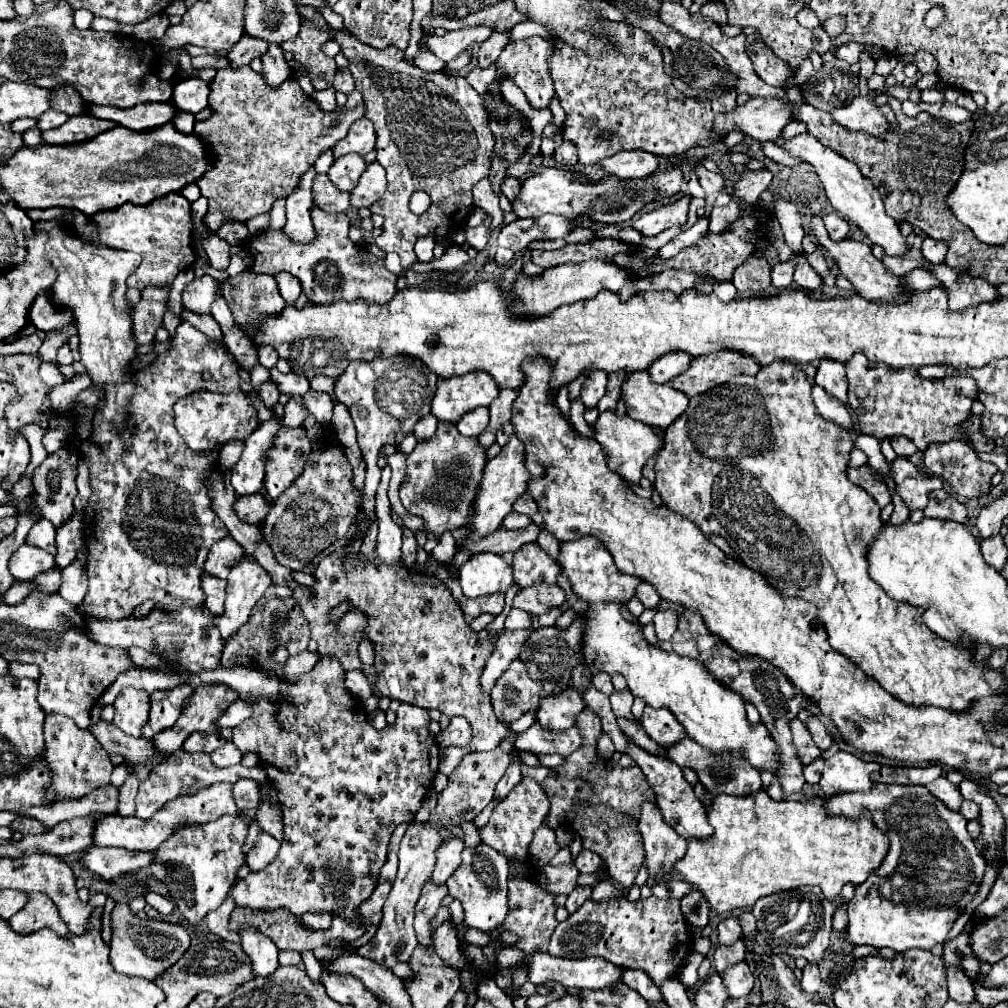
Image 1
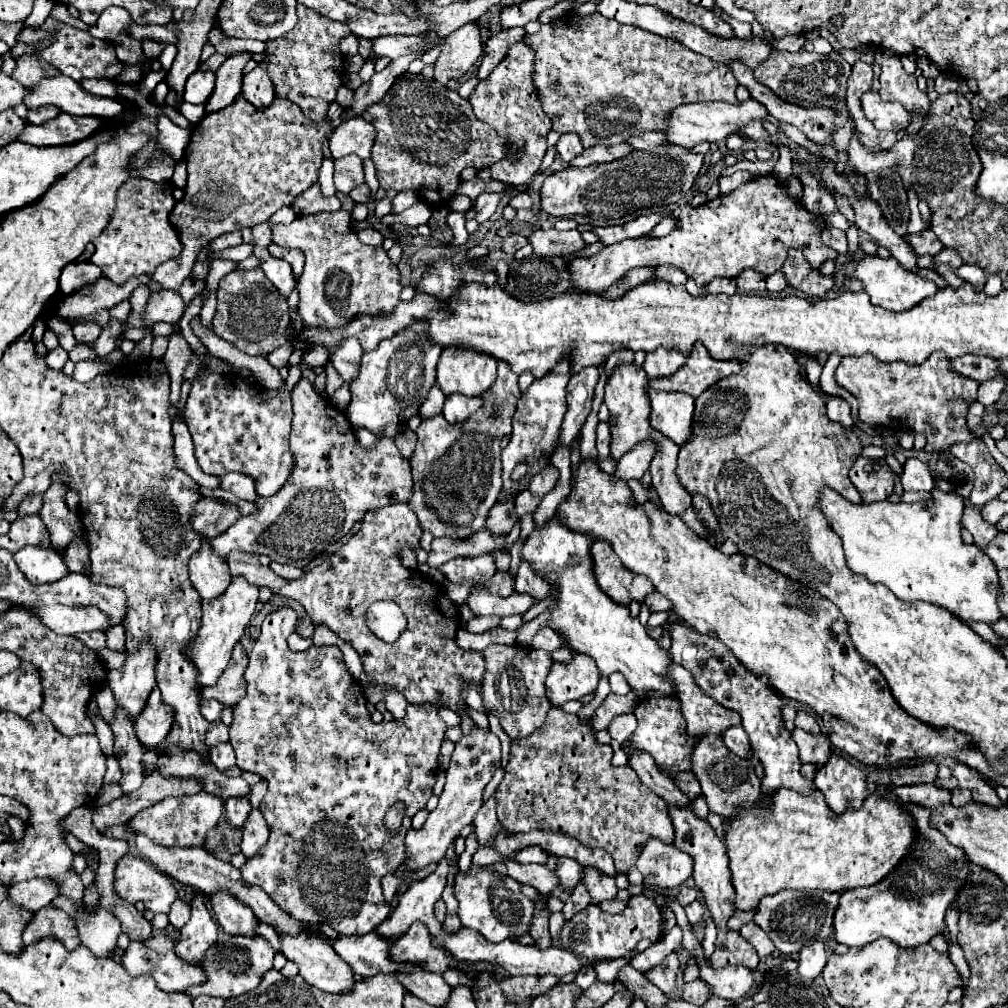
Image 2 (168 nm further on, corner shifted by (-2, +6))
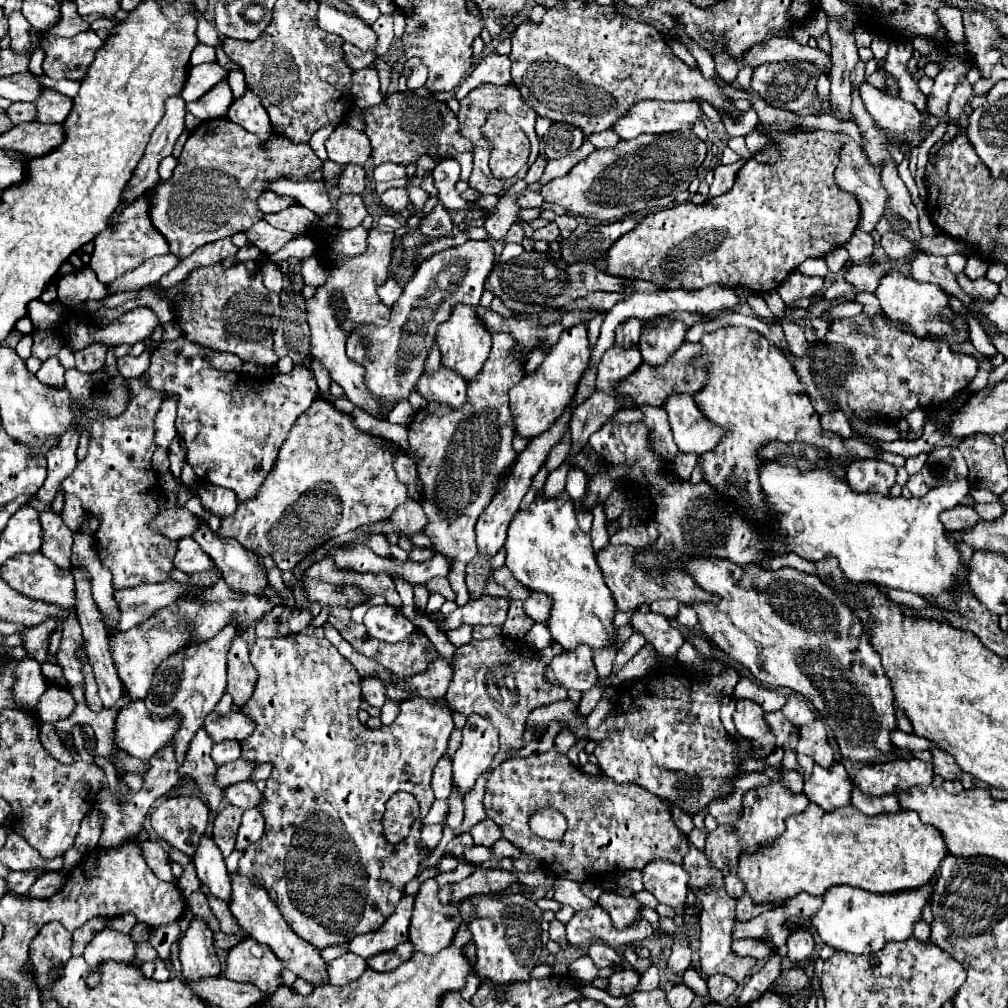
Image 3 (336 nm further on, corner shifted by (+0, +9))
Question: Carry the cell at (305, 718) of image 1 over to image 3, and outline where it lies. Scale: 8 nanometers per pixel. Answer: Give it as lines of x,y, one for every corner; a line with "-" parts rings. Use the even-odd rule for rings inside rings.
309,626
305,630
302,630
299,633
291,634
286,637
280,638
257,638
255,640
255,644
253,644
253,648
251,648
251,664
253,664
253,668
257,670
257,684
255,684
255,690
253,690
253,694
251,694
251,698
247,700
247,704
241,708
241,714
247,714
247,718
251,718
251,722
253,722
253,726
255,726
255,730
253,730
253,734
247,738
247,740
243,740
241,742
241,760
247,760
247,762
255,762
255,764
263,764
263,762
269,762
269,764
273,764
273,772
271,772
271,776
269,776
269,780
267,780
267,788
265,788
265,792
263,792
263,802
259,804
259,812
263,814
263,820
265,820
265,834
263,834
263,838
259,840
259,842
255,842
253,846
249,846
247,850
245,850
245,854
243,854
243,858
239,860
239,876
247,876
247,878
255,878
257,882
259,882
259,886
263,886
265,890
267,890
267,894
269,894
269,898
273,900
273,902
277,902
279,904
279,910
281,910
281,914
285,916
285,920
289,922
289,926
301,936
301,938
305,938
305,940
309,940
311,944
315,944
319,950
321,948
325,948
325,946
331,946
331,944
345,944
345,942
351,942
355,936
359,936
359,934
367,934
367,932
373,932
373,930
377,930
391,914
393,914
393,910
395,910
395,906
397,906
397,902
399,902
399,898
403,896
403,888
405,888
405,884
409,882
409,880
413,880
415,878
415,874
417,874
417,868
419,868
419,862
421,862
421,858
419,858
419,852
417,852
417,844
419,844
419,840
421,840
421,836
419,836
419,828
421,828
421,819
425,817
432,803
428,803
428,801
433,800
434,797
433,788
431,788
431,772
433,772
433,766
437,764
437,760
443,756
443,752
447,750
447,738
449,738
449,734
451,734
451,730
453,730
453,720
451,720
451,710
447,708
447,704
445,704
445,700
439,700
439,702
435,702
435,700
425,700
425,698
409,698
409,700
403,700
403,706
401,706
401,712
399,712
399,716
397,716
397,720
393,722
393,724
389,724
389,726
381,726
381,728
369,728
369,726
365,726
365,724
361,724
359,722
359,718
357,718
357,712
359,712
359,706
361,706
361,676
357,674
357,670
353,668
353,664
347,660
347,658
343,658
341,654
339,654
339,650
325,638
323,635
322,627
313,627
-
397,790
407,791
415,797
420,806
420,816
412,825
409,832
409,836
403,840
403,842
399,842
399,844
387,844
385,842
385,838
383,838
383,826
381,826
381,818
383,818
383,812
385,812
385,802
389,800
389,794
395,794

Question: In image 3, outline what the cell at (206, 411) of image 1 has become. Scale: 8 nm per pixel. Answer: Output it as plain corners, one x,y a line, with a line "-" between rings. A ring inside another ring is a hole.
179,338
173,342
163,342
153,350
151,366
143,374
147,384
159,392
177,392
177,432
187,446
187,462
193,466
199,480
229,488
237,494
239,502
253,498
263,484
263,478
273,470
277,462
279,448
289,434
291,424
297,420
303,410
311,406
311,402
319,396
319,388
315,376
305,366
295,366
289,374
277,376
245,376
239,372
221,372
211,368
199,354
195,354
199,346
187,342
187,338

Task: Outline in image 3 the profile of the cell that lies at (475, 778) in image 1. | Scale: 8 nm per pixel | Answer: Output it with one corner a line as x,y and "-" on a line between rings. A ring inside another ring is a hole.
479,714
467,716
461,746
453,756
453,788
461,796
469,794
479,774
483,774
491,766
497,752
497,730

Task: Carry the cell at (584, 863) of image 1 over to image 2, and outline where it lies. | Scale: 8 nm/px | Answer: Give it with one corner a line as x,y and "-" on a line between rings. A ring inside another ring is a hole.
583,869
583,871
585,871
583,883
587,885
587,891
589,891
593,903
617,899
617,887
615,887
615,881
611,877
603,875
597,869

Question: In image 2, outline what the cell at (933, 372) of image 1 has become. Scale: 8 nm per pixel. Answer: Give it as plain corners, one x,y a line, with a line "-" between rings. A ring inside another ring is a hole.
968,354
952,359
950,364
957,372
963,373
963,376
971,377
971,379
975,379
975,381
979,381
979,383
1001,375
998,360
989,357

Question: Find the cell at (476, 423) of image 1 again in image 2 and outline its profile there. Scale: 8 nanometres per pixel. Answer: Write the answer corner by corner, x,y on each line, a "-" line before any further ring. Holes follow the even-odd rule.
453,393
445,399
443,405
443,417
449,423
457,423
457,421
465,421
465,417
469,417
471,413
475,413
479,407
483,405
481,397
465,397
461,393

